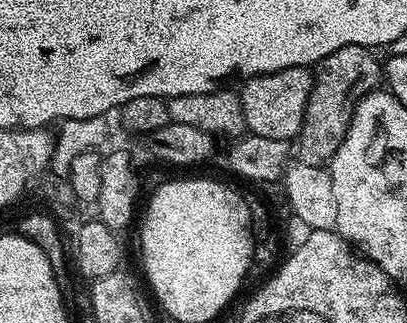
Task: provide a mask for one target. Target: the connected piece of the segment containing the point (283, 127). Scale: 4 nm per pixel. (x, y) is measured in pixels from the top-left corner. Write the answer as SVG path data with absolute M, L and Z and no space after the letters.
M293 66L280 72L248 76L238 89L241 114L245 116L245 129L250 135L294 141L303 125L303 115L315 78L310 67Z

